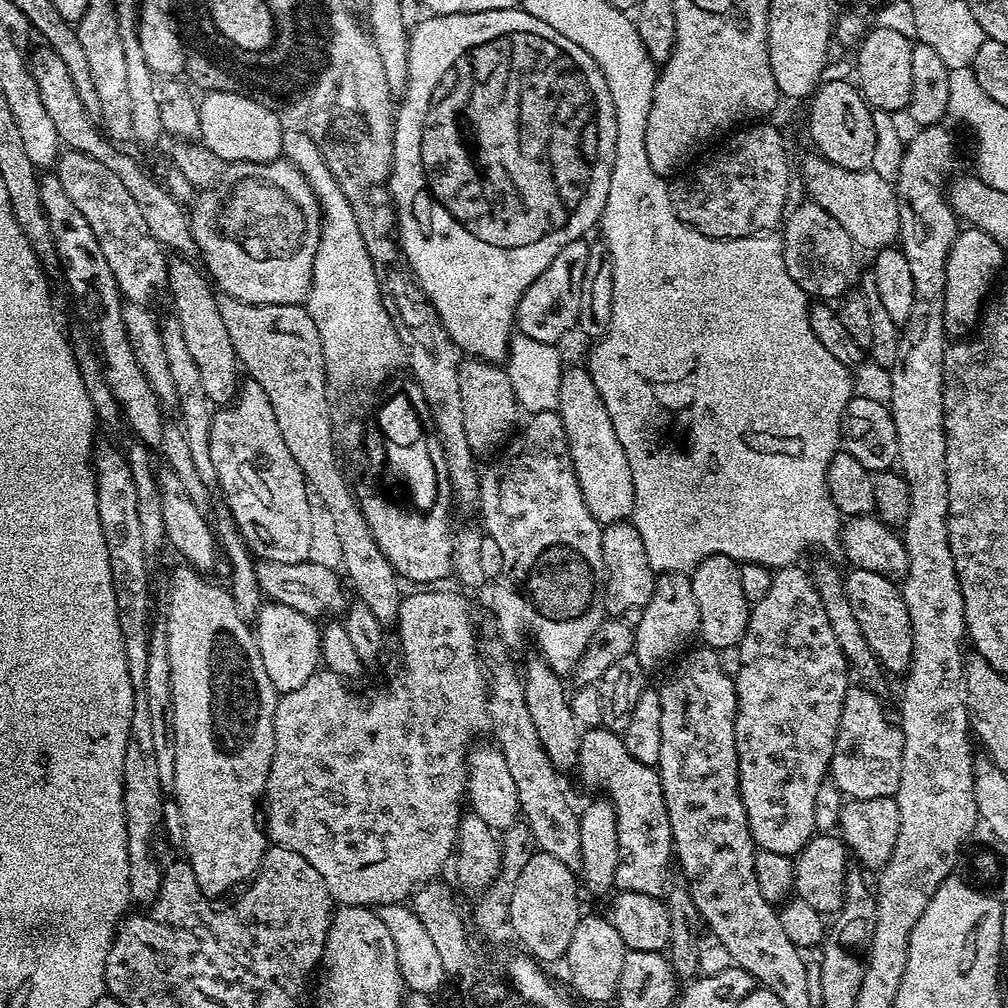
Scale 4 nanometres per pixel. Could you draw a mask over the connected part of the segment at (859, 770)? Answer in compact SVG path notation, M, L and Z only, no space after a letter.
M851 685L843 700L838 734L829 775L839 791L849 799L895 797L901 780L901 756L904 736L899 725L886 720L877 693L861 685Z

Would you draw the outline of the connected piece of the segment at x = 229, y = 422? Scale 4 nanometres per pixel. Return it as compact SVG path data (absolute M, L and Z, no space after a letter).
M251 378L245 379L245 384L243 381L237 387L235 404L236 408L217 407L210 422L210 459L214 461L214 470L218 470L216 483L219 491L224 491L223 503L231 515L232 523L240 531L253 557L291 564L309 559L313 555L311 553L313 501L310 499L310 485L304 479L298 462L294 462L294 457L290 455L286 442L282 442L282 430L278 430L274 406L270 406L270 398L266 398L262 386L258 386L258 382Z

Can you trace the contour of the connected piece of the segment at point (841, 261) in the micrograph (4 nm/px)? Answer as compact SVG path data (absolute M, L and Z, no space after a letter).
M813 202L805 203L798 205L793 212L791 209L782 224L786 271L794 278L794 282L798 282L798 286L802 286L802 290L809 298L832 302L843 297L844 293L849 291L848 279L852 276L852 251L854 251L854 245L850 234L846 234L842 226L822 206Z

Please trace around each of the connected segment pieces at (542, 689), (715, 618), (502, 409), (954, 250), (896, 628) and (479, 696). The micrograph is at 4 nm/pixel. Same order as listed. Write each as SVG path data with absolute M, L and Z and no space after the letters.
M532 654L525 664L522 664L522 679L524 682L524 697L526 706L530 709L530 718L534 722L534 730L538 730L538 738L542 738L542 746L553 766L561 774L568 774L577 765L580 758L581 733L578 723L571 712L569 693L564 693L564 684L543 656Z
M708 556L697 564L690 573L694 598L700 607L700 625L698 636L707 647L717 650L735 649L739 645L748 625L750 599L744 593L744 584L740 581L741 565L728 556Z
M465 357L461 359L459 366L459 394L462 403L462 423L470 450L478 458L493 457L522 420L520 406L507 371L491 361Z
M971 226L957 231L946 258L944 330L949 337L963 337L977 327L982 309L993 291L992 279L995 278L996 271L1003 266L1004 260L1006 254L998 246L998 242L994 242L992 236L987 236L982 230Z
M852 568L849 573L844 576L846 599L850 602L850 610L854 612L858 626L862 626L862 634L866 637L866 642L870 642L870 650L874 650L881 669L888 674L907 673L908 664L912 660L912 631L910 613L906 610L901 585L870 570Z
M444 586L435 590L416 590L413 596L405 595L401 599L394 631L400 639L400 673L389 682L388 688L376 688L365 696L359 696L356 692L348 692L349 685L343 676L329 670L317 670L298 690L283 693L277 699L274 710L274 754L268 767L268 781L262 797L262 820L266 825L266 836L273 845L302 854L302 858L306 858L306 862L310 862L310 866L322 874L322 882L326 882L326 890L330 890L337 905L399 904L407 901L424 881L443 873L440 871L447 860L449 863L457 845L457 832L462 817L460 803L465 803L468 791L468 750L473 747L477 739L475 736L479 732L487 733L490 728L488 685L478 651L478 639L472 629L472 608L467 598L460 592L447 592Z

